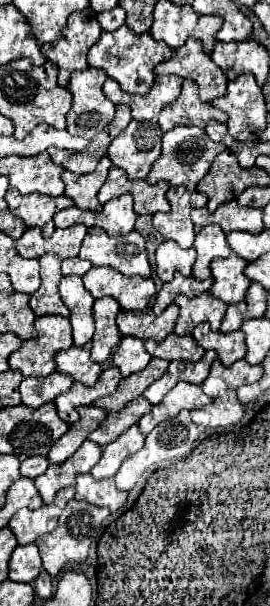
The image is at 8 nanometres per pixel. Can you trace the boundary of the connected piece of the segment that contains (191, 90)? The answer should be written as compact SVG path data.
M185 81L179 97L173 103L167 103L159 113L159 125L163 131L169 131L175 125L197 125L205 127L209 119L221 121L221 111L213 105L203 103L197 95L197 85Z

